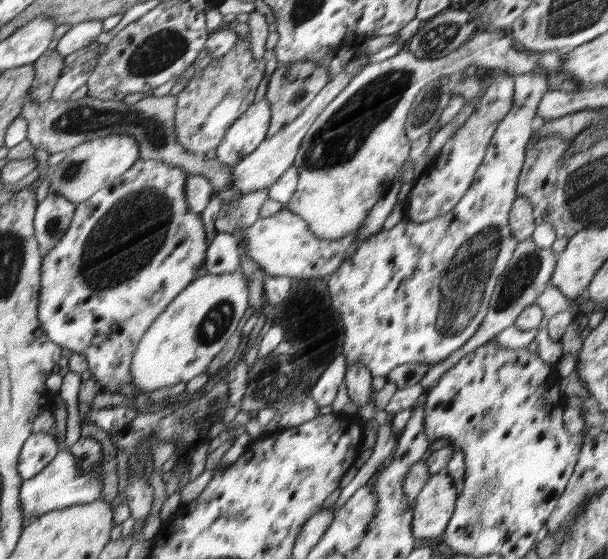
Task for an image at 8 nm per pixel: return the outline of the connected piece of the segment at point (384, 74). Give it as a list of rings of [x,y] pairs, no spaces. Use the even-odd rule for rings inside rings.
[[[511,27],[476,30],[469,41],[457,50],[438,59],[420,59],[403,49],[382,62],[365,65],[351,82],[323,109],[315,122],[305,133],[293,165],[298,167],[298,184],[289,204],[286,206],[293,214],[307,223],[309,230],[320,239],[339,240],[346,234],[359,230],[372,206],[389,191],[398,170],[408,160],[411,140],[406,135],[404,122],[421,88],[440,76],[455,77],[463,71],[480,72],[495,69],[511,75],[532,71],[539,55],[523,49],[511,37]]]

